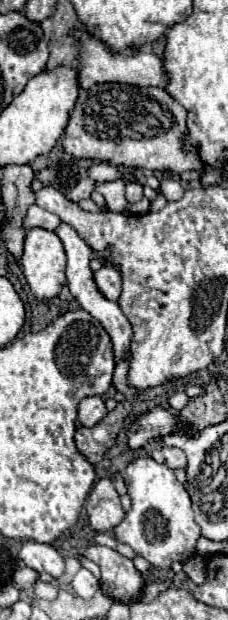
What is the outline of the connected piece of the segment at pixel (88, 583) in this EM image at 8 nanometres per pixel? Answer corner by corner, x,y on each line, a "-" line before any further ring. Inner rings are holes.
80,568
78,574
76,574
74,580
72,580
72,588
74,588
74,592
76,592
78,596
90,598
90,596
94,596
94,592
100,588
100,582
98,582
98,578
96,578
90,570

